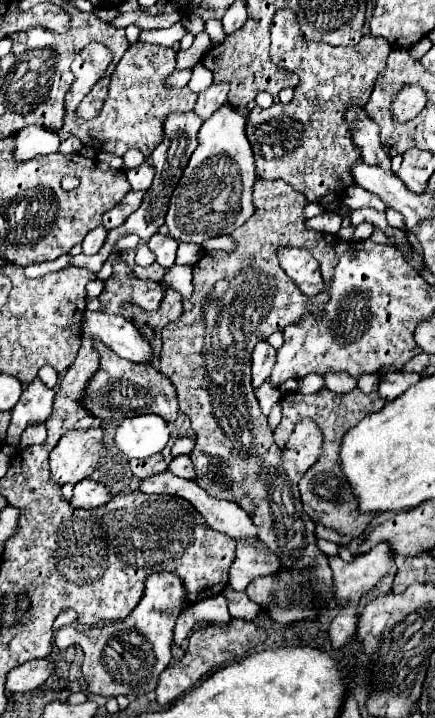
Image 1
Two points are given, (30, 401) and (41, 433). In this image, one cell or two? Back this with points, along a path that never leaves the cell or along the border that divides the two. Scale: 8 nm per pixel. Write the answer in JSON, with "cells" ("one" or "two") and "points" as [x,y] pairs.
{"cells":"two","points":[[18,447],[21,434],[23,434],[23,432],[29,426],[32,426],[33,424],[46,423]]}

